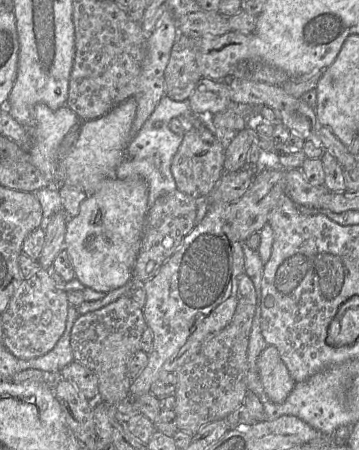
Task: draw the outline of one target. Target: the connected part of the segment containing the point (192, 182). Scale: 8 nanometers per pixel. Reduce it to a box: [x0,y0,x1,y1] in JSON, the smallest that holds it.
[171,128,225,199]

